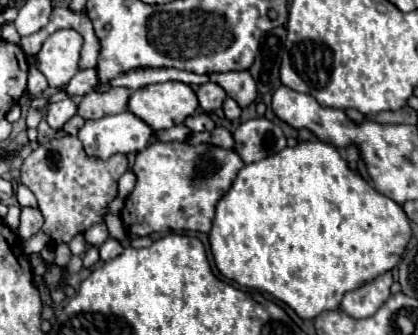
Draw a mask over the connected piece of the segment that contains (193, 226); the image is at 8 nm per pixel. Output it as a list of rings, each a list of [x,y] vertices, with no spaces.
[[[189,142],[149,144],[143,152],[137,154],[133,164],[133,174],[137,176],[137,182],[121,210],[123,228],[131,236],[209,232],[215,204],[231,188],[241,168],[243,160],[235,150]]]

